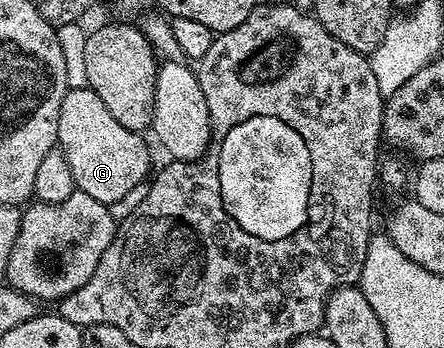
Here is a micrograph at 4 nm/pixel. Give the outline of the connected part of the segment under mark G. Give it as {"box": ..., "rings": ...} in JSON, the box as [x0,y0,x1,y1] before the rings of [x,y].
{"box":[57,88,150,204],"rings":[[[88,88],[65,91],[59,108],[57,146],[71,168],[77,189],[87,196],[106,204],[118,202],[131,188],[142,185],[150,177],[149,146],[141,137],[138,131],[123,128],[107,112],[107,104],[99,100],[95,91]]]}

